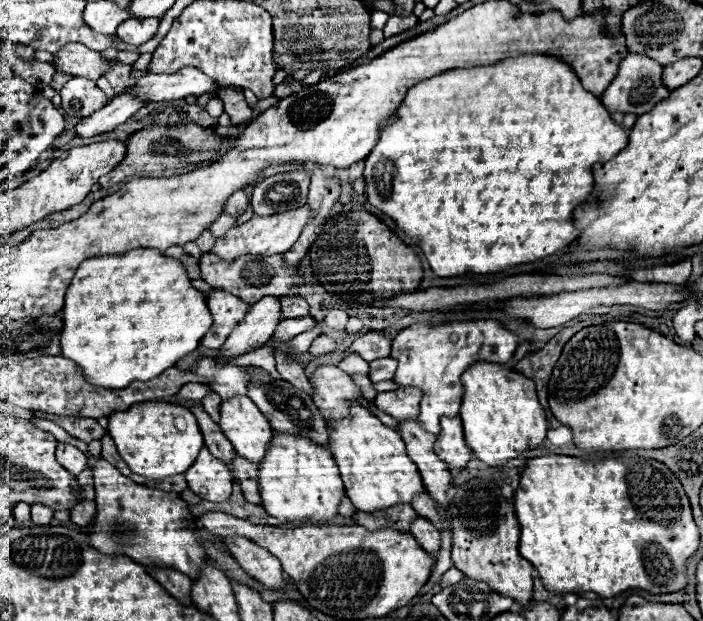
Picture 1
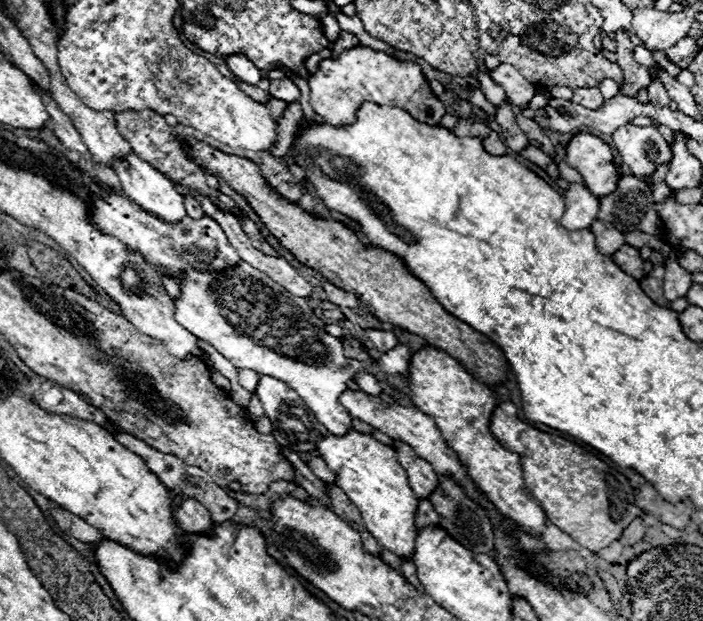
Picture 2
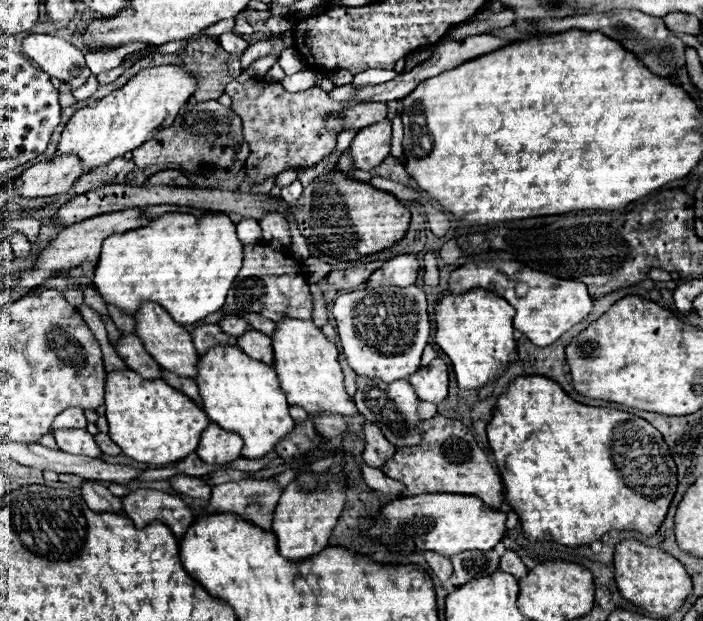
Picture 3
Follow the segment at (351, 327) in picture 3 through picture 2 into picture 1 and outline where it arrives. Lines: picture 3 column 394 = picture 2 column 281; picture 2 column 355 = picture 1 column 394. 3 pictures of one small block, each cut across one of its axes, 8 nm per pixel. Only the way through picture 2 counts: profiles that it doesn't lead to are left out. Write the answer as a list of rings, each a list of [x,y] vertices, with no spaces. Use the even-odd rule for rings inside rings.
[[[378,358],[378,360],[372,360],[370,362],[370,380],[376,384],[376,382],[384,382],[384,380],[392,380],[394,374],[396,374],[396,360],[394,358]]]

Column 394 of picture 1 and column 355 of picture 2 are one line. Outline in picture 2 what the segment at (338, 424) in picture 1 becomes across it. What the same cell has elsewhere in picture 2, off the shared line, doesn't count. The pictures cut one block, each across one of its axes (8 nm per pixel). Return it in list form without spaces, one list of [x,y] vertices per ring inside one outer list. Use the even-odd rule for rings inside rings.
[[[350,430],[346,436],[324,434],[318,442],[318,452],[336,474],[336,484],[346,492],[352,504],[358,506],[368,532],[378,540],[378,544],[404,560],[412,560],[418,536],[418,528],[414,524],[418,498],[408,484],[406,470],[400,466],[396,452],[376,438],[364,436],[356,430]]]

